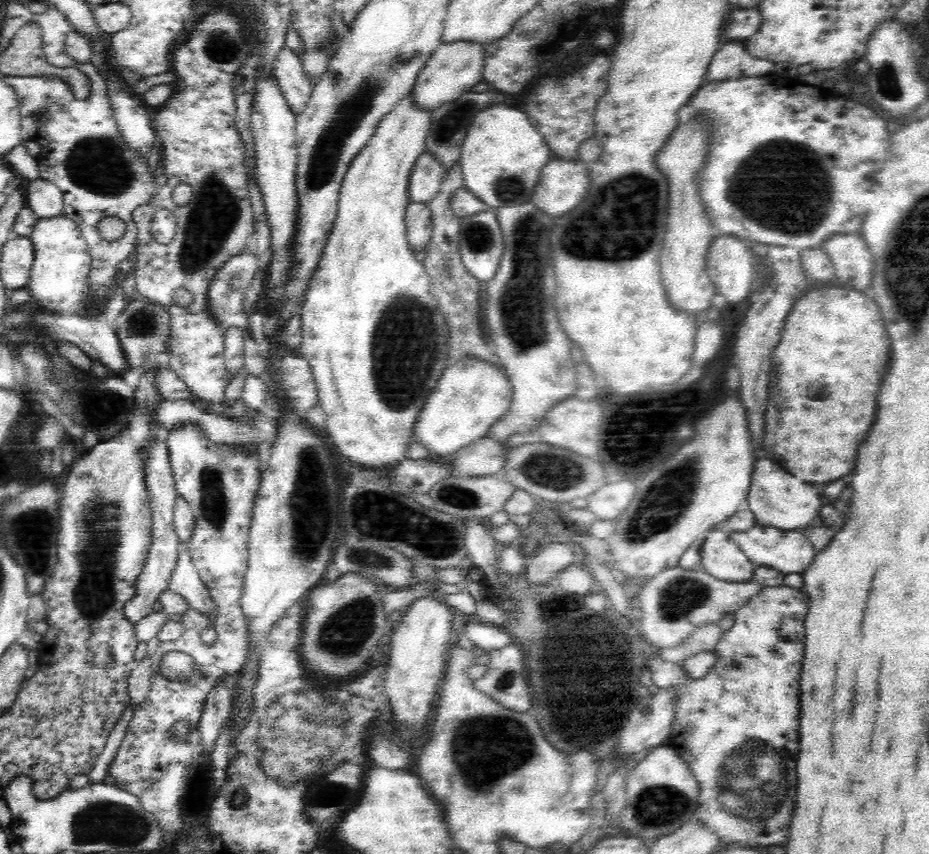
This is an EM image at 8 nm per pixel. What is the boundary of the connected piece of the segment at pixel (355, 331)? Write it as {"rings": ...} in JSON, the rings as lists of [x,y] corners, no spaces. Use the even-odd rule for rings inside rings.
{"rings":[[[412,92],[408,96],[404,96],[404,100],[400,100],[398,106],[392,108],[392,112],[388,112],[380,120],[380,124],[378,124],[376,132],[372,134],[372,138],[368,140],[368,144],[356,154],[356,158],[348,166],[348,172],[342,180],[340,194],[338,194],[338,214],[336,214],[336,220],[332,224],[332,232],[328,236],[328,242],[324,246],[320,262],[318,262],[310,282],[308,282],[308,290],[306,290],[306,296],[302,300],[302,334],[304,334],[304,340],[300,346],[302,348],[300,356],[312,368],[312,374],[316,378],[318,392],[320,392],[320,406],[326,412],[326,426],[324,426],[322,434],[326,436],[330,446],[334,446],[338,450],[338,454],[342,458],[352,460],[358,466],[372,468],[372,470],[386,470],[386,468],[392,468],[394,464],[406,460],[408,446],[414,442],[416,420],[418,420],[420,412],[424,410],[428,396],[438,386],[442,374],[450,368],[450,362],[446,362],[446,352],[448,352],[446,320],[444,320],[444,314],[440,314],[440,310],[438,310],[436,298],[432,296],[432,280],[430,280],[424,264],[416,260],[416,252],[408,244],[408,230],[406,230],[406,210],[408,210],[408,204],[412,202],[410,192],[408,192],[410,174],[412,174],[418,158],[426,152],[426,136],[428,136],[430,124],[432,124],[432,110],[416,108]]]}

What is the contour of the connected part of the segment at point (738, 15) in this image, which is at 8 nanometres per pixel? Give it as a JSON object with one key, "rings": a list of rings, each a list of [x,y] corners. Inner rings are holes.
{"rings":[[[732,8],[728,20],[724,22],[726,38],[732,42],[742,42],[760,32],[762,28],[762,14],[758,8]]]}

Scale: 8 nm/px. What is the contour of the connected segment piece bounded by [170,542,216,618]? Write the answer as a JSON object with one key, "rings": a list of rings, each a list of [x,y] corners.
{"rings":[[[180,542],[180,548],[178,548],[178,562],[170,578],[170,590],[176,594],[182,594],[188,600],[192,610],[206,614],[208,618],[216,616],[216,604],[210,596],[210,590],[204,586],[196,566],[192,564],[186,542]]]}

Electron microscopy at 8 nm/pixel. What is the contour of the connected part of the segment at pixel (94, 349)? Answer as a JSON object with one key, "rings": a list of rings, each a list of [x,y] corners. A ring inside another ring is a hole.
{"rings":[[[118,276],[118,282],[112,290],[112,300],[108,302],[108,306],[100,314],[92,312],[90,316],[76,316],[76,314],[46,314],[44,310],[38,310],[38,312],[30,314],[30,320],[34,320],[34,326],[60,336],[64,342],[76,344],[80,350],[84,350],[84,354],[92,362],[100,362],[104,368],[108,368],[110,374],[116,374],[116,376],[126,374],[128,376],[130,368],[128,368],[128,362],[124,358],[120,336],[116,336],[116,318],[120,318],[122,310],[126,310],[126,306],[128,306],[124,292],[122,292],[122,286],[120,286],[122,282],[124,282],[124,276]]]}

